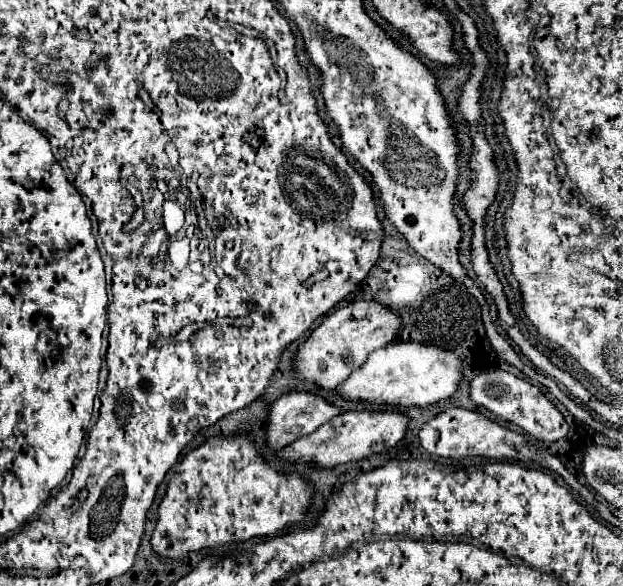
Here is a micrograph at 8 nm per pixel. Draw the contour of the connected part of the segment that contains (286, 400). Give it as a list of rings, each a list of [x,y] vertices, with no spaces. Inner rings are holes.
[[[289,393],[289,395],[283,395],[281,399],[277,399],[271,405],[271,411],[269,411],[269,417],[267,417],[267,431],[265,431],[267,447],[273,449],[273,451],[283,449],[289,443],[297,441],[299,437],[313,433],[317,427],[321,427],[323,423],[327,423],[329,419],[333,419],[339,413],[341,413],[339,407],[329,405],[325,399],[321,399],[321,397],[313,395],[313,393]]]

